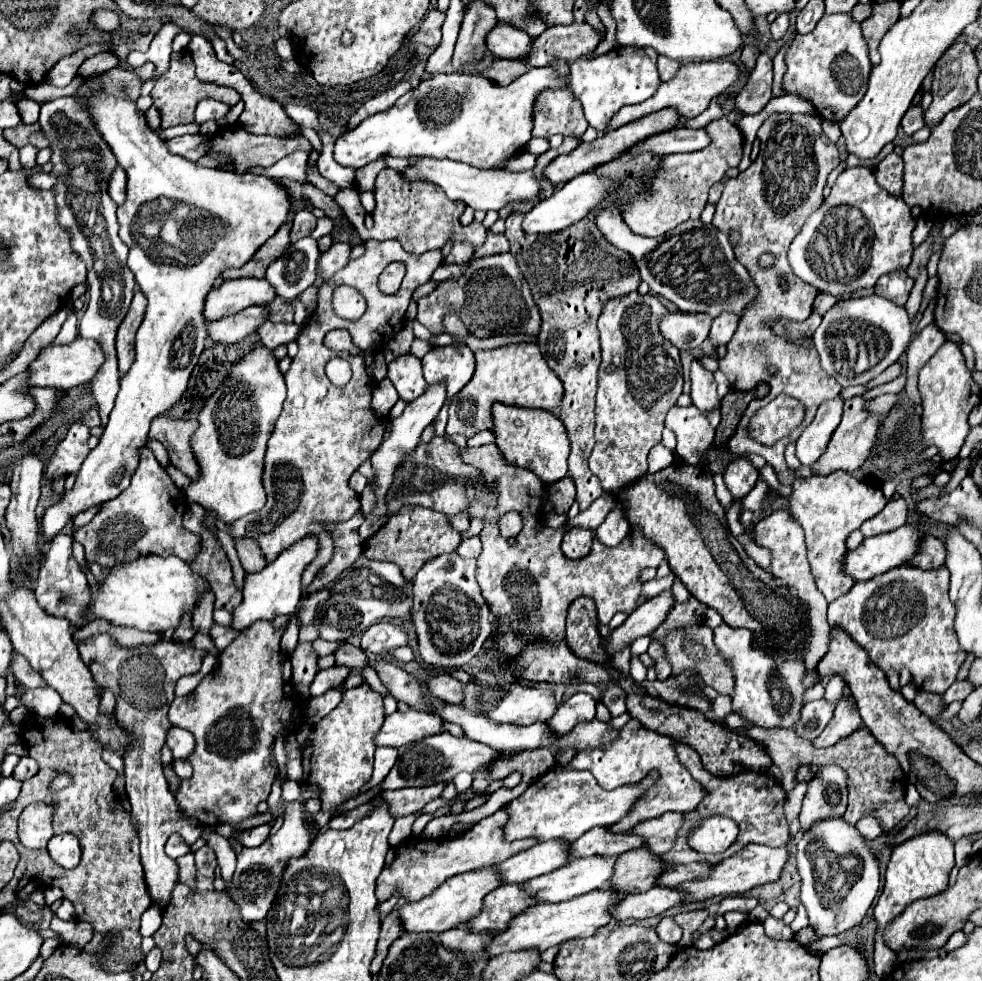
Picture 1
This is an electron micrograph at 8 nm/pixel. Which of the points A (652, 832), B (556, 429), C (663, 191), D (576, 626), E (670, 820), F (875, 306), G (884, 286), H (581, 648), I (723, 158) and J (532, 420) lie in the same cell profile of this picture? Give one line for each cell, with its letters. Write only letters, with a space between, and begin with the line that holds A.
A E
B J
C I
D H
F
G

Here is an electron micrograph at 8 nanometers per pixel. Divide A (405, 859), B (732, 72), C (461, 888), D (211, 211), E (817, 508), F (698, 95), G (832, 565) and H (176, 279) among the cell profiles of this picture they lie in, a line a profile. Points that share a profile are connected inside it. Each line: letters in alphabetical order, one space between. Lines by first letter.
A
B F
C
D H
E G

